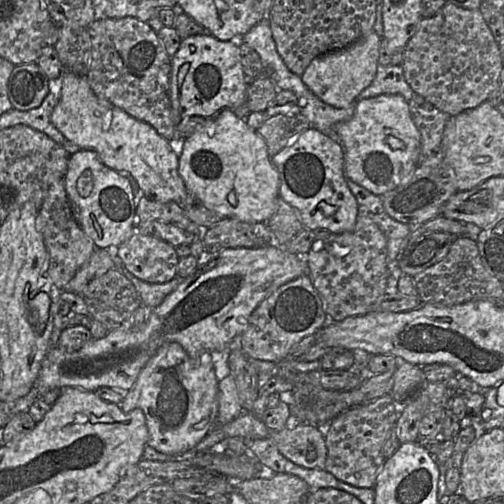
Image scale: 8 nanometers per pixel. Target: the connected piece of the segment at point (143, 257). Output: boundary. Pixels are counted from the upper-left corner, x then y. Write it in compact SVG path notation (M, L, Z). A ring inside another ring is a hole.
M134 227L130 239L118 247L117 256L136 278L148 283L166 283L177 277L176 248Z

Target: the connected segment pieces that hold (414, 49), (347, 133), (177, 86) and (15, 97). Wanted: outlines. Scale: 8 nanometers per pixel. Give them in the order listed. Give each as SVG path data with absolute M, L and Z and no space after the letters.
M446 2L431 18L422 18L415 34L403 50L404 78L414 93L422 96L438 110L449 116L458 115L485 102L489 94L499 88L503 67L498 42L486 24L479 9L465 9Z
M383 94L358 101L352 118L336 124L334 131L344 150L346 175L379 197L408 179L419 164L421 135L401 95Z
M207 31L202 34L188 36L182 39L178 51L172 57L171 67L172 67L171 83L170 83L171 111L172 111L172 120L175 125L175 137L176 137L176 132L177 133L180 132L180 125L185 126L188 120L193 116L212 117L222 109L229 108L233 110L241 106L242 104L246 103L248 79L245 76L244 71L243 71L243 67L242 67L241 60L240 60L239 47L237 46L236 41L233 41L233 40L221 41Z
M37 63L14 67L8 81L8 97L14 109L35 109L48 94L49 79Z

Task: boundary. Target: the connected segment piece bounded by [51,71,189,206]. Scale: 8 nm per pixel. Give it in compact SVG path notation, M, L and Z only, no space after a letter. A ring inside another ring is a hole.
M63 71L61 77L60 99L51 114L51 122L63 136L81 149L94 150L109 168L129 172L148 199L160 203L176 202L185 206L189 193L179 175L179 157L173 152L170 141L159 135L150 124L98 98L86 76ZM107 111L112 111L113 118L109 130L104 130L102 121Z

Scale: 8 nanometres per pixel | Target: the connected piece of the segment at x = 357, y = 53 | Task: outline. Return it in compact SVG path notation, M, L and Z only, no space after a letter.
M372 30L346 48L314 58L301 75L301 79L322 102L338 109L347 108L375 78L380 42L379 35Z

